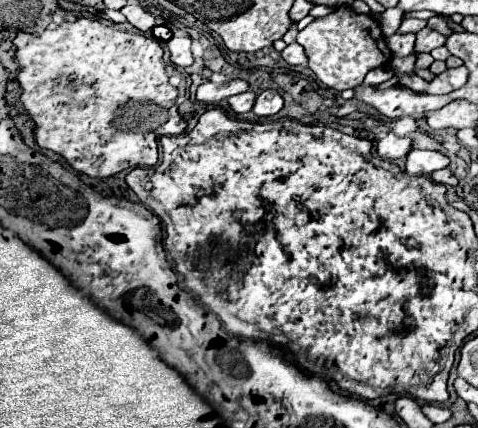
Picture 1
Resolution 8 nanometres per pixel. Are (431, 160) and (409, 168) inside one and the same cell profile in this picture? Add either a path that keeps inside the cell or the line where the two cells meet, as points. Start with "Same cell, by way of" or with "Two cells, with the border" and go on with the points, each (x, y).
Same cell, by way of (420, 160)

